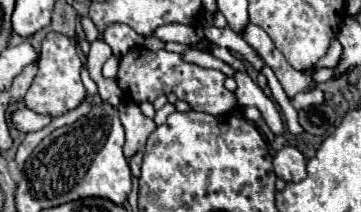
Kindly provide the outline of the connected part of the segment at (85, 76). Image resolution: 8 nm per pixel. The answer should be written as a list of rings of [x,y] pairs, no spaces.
[[[86,65],[81,70],[81,80],[86,88],[87,94],[92,97],[93,103],[101,103],[102,99],[98,92],[98,87],[90,78]]]

